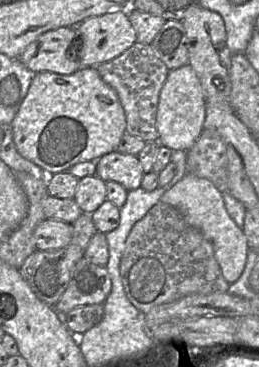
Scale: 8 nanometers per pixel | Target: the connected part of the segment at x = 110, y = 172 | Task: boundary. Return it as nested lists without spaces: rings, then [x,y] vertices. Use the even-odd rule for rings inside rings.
[[[113,151],[96,161],[96,175],[104,182],[120,183],[130,191],[141,187],[144,172],[137,156]]]

